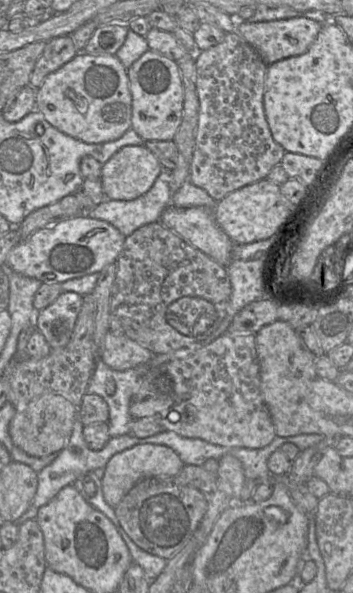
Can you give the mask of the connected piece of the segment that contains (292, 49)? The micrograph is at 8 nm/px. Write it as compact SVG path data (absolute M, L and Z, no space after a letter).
M297 17L267 22L237 21L236 31L258 52L262 60L270 65L306 52L318 36L322 26L315 20Z

